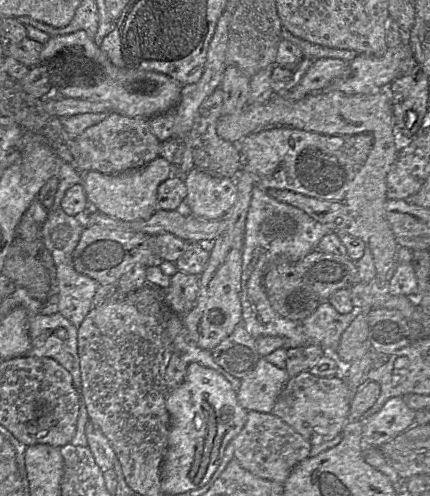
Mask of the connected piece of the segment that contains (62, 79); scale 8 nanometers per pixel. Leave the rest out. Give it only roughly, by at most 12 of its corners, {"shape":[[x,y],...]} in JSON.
{"shape":[[84,30],[51,36],[40,61],[52,96],[151,118],[179,82],[115,66]]}

